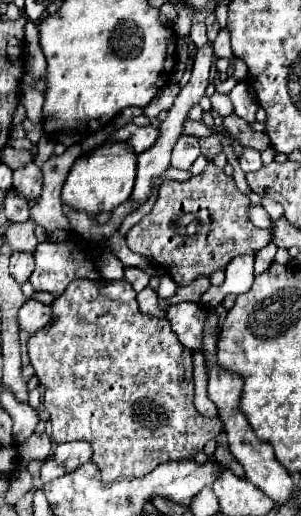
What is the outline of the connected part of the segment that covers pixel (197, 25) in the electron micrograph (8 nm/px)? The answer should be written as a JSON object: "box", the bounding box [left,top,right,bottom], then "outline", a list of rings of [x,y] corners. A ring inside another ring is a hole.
{"box":[191,20,207,48],"outline":[[[199,20],[191,22],[191,40],[201,48],[207,42],[207,34],[205,34],[205,24],[201,24]]]}

